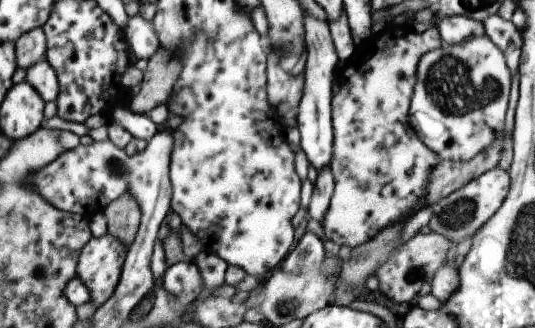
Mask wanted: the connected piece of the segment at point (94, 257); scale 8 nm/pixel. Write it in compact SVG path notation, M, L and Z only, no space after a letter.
M107 234L102 238L94 237L84 249L78 265L78 278L87 286L90 293L90 302L99 308L112 299L120 283L124 265L128 259L127 245L123 245L117 238Z

